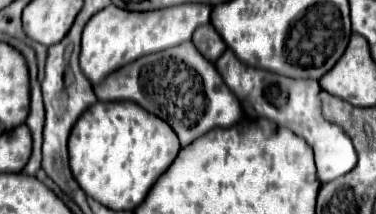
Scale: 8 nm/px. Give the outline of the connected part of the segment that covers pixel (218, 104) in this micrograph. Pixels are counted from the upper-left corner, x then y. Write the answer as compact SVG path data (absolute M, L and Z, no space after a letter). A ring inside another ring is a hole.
M192 42L174 46L174 50L162 50L162 54L148 54L146 58L138 58L138 62L130 62L130 66L114 70L114 74L108 74L94 86L94 92L100 102L130 100L140 104L144 110L166 120L178 134L182 146L188 146L212 128L234 126L242 114L238 98L222 82L216 66Z

